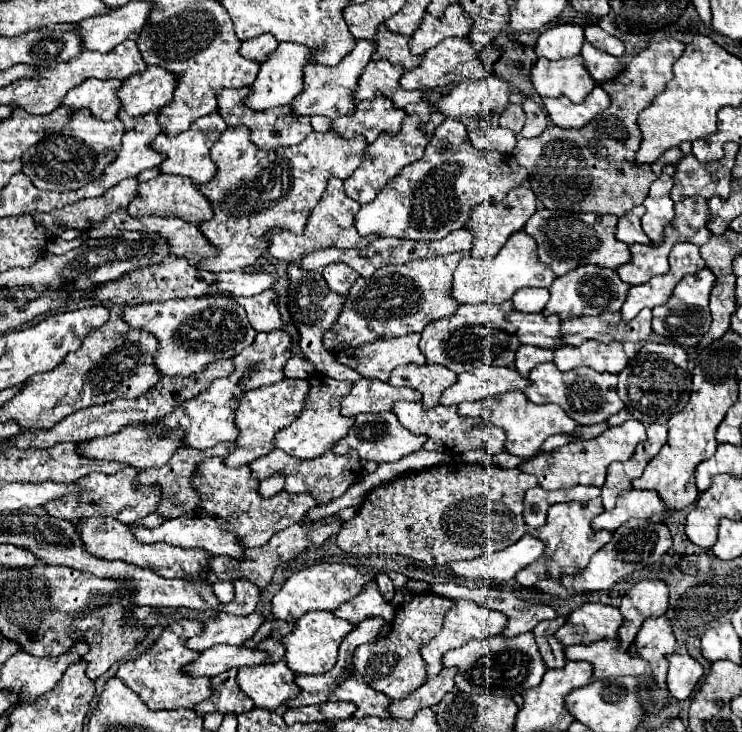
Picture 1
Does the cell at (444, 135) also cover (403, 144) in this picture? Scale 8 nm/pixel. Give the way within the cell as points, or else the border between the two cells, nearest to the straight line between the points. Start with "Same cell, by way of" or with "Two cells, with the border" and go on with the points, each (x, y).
Two cells, with the border (361, 204), (372, 202), (390, 179), (395, 178), (404, 167), (422, 159), (426, 145), (430, 143), (434, 131), (447, 118)

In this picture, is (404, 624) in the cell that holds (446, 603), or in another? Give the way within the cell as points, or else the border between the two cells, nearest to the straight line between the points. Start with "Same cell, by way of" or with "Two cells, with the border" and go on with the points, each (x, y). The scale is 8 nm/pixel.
Same cell, by way of (407, 624)

